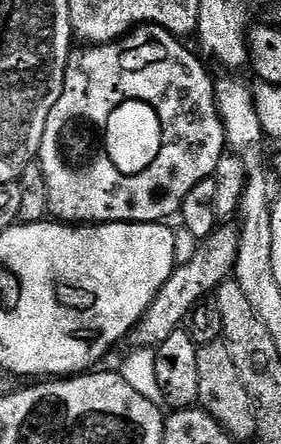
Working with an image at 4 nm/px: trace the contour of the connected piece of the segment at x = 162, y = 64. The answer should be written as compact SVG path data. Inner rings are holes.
M140 25L130 30L118 41L109 41L107 45L92 45L75 48L70 54L70 62L66 64L64 91L60 91L60 99L56 99L56 107L48 115L48 123L44 127L44 139L40 143L36 161L44 171L44 179L48 183L48 199L50 213L62 223L113 223L125 221L149 225L162 223L181 210L184 199L196 183L211 180L216 171L216 163L227 152L226 132L218 114L218 104L214 98L215 78L210 77L208 70L202 66L203 58L197 52L185 49L183 42L161 29L158 25Z

